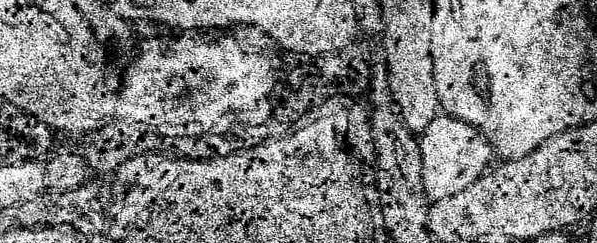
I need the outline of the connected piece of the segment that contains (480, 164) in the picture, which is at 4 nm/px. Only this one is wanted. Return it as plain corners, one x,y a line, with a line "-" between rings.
440,114
425,128
427,128
426,135
422,134
419,137
419,141
422,154
424,190
427,200
431,203
445,199
445,197
450,197
450,195
456,195
463,191
463,189
467,189
469,185
476,182
489,169
490,162
488,162
488,158
490,159
492,154
491,148
470,124
464,123
460,119

